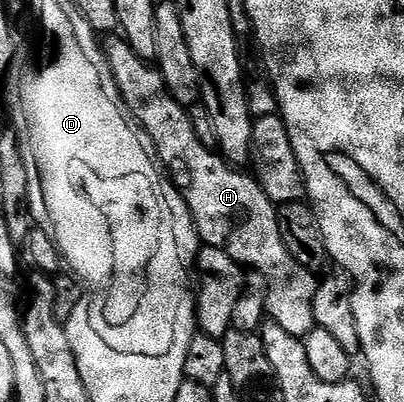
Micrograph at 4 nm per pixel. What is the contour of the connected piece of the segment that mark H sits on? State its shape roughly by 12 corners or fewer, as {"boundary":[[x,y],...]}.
{"boundary":[[122,38],[105,67],[200,244],[267,282],[266,318],[303,339],[317,279],[277,205],[228,163],[158,66]]}

